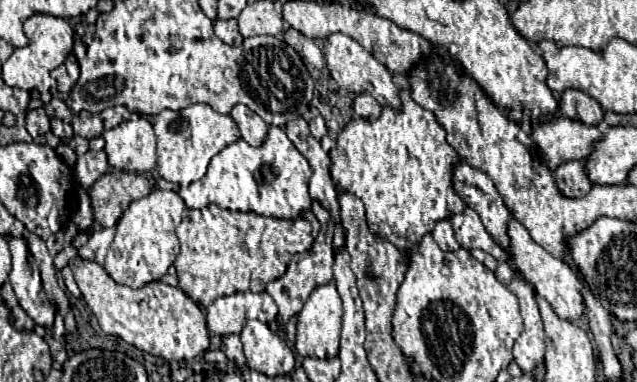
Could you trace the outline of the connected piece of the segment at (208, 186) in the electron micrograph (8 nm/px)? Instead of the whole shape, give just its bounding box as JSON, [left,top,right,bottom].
[179,126,313,220]

